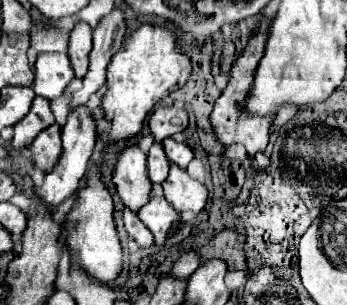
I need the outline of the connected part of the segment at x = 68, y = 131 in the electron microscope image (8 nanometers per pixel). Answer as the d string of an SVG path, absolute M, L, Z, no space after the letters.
M78 106L76 110L70 112L68 122L62 128L62 144L64 144L64 152L60 156L60 162L56 164L56 168L52 172L46 174L44 184L40 188L36 188L36 194L40 198L44 198L44 202L52 208L58 208L58 204L64 198L70 198L76 194L78 190L78 182L84 178L90 158L94 154L94 146L96 146L96 122L92 118L92 112L88 110L88 106Z

